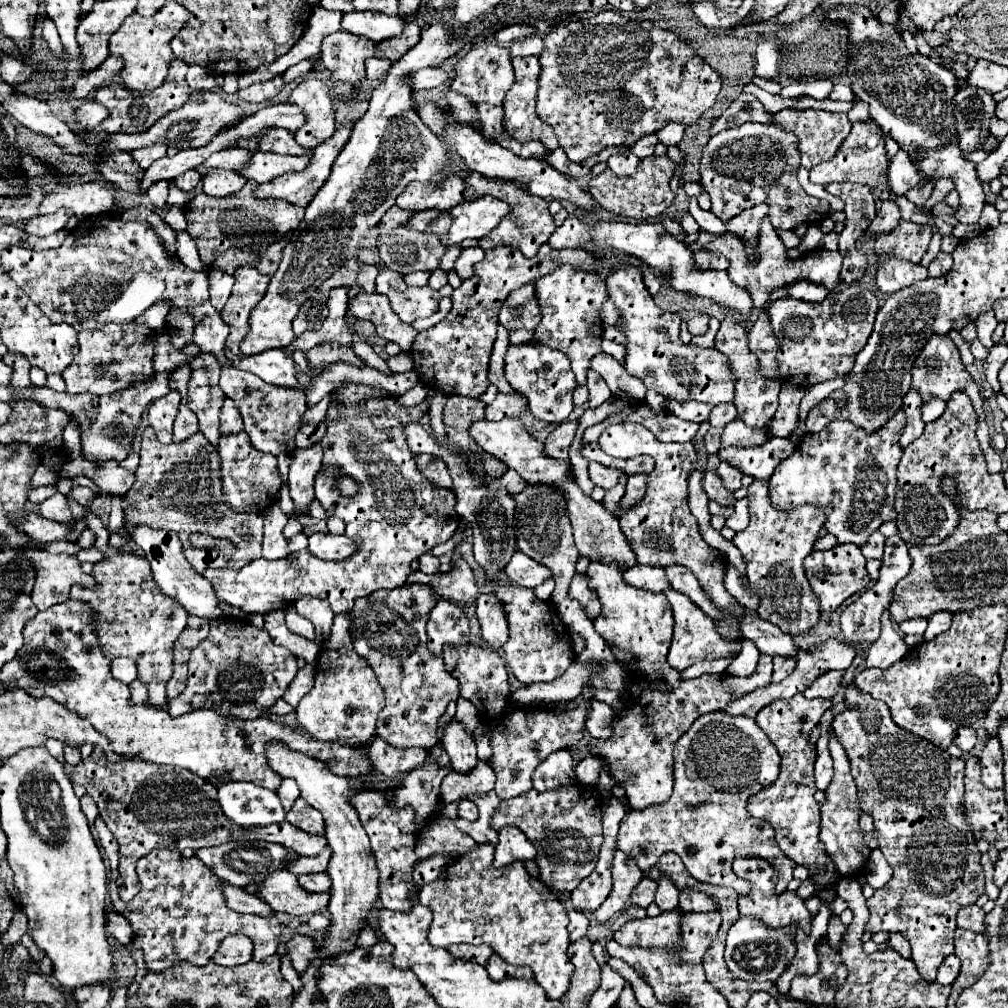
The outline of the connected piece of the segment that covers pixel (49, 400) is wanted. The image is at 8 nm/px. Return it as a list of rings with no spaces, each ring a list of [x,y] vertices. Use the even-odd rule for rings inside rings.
[[[157,334],[155,340],[155,378],[151,382],[145,384],[133,384],[127,386],[125,390],[117,392],[117,394],[109,394],[109,396],[95,396],[95,394],[69,394],[69,392],[55,392],[49,390],[47,386],[43,388],[29,388],[23,390],[21,394],[17,394],[17,398],[23,400],[37,400],[47,408],[63,408],[67,414],[75,414],[75,418],[81,424],[81,448],[87,460],[93,462],[103,462],[103,460],[117,460],[121,462],[123,458],[127,458],[127,454],[131,452],[131,442],[135,436],[135,430],[139,426],[141,420],[141,412],[147,408],[149,402],[169,394],[169,376],[175,368],[183,366],[183,364],[191,364],[193,358],[199,356],[199,346],[197,344],[189,344],[183,346],[181,350],[177,350],[169,338],[169,334]]]

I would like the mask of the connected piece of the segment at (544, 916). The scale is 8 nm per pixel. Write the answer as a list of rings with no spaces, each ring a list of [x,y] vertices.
[[[491,842],[477,844],[461,860],[447,862],[437,880],[419,890],[421,904],[433,910],[429,942],[449,948],[453,944],[489,944],[503,960],[513,966],[529,966],[537,984],[549,1000],[561,998],[569,990],[573,964],[567,958],[571,944],[567,932],[567,910],[553,890],[541,880],[531,878],[521,862],[503,868],[493,866]]]

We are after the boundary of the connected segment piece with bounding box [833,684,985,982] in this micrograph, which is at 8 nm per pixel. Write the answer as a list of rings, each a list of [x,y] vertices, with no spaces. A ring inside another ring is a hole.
[[[843,686],[845,692],[845,710],[835,716],[833,730],[839,736],[839,742],[847,750],[851,762],[851,774],[859,788],[861,810],[873,816],[875,828],[879,830],[879,848],[893,868],[893,878],[881,886],[869,900],[871,918],[867,930],[875,932],[901,932],[911,942],[911,960],[915,962],[921,978],[935,982],[935,974],[945,956],[953,952],[953,932],[955,932],[955,914],[959,908],[975,904],[975,900],[985,892],[985,878],[979,864],[979,850],[975,846],[971,826],[963,818],[963,776],[965,762],[953,758],[947,750],[925,742],[921,736],[915,736],[899,728],[889,714],[889,706],[877,706],[875,698],[867,698],[861,690]]]

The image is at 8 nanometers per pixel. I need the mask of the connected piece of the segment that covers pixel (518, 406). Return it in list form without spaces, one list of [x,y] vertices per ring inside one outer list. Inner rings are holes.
[[[497,394],[497,398],[485,408],[485,418],[499,422],[501,418],[521,418],[529,410],[529,404],[521,394]]]

